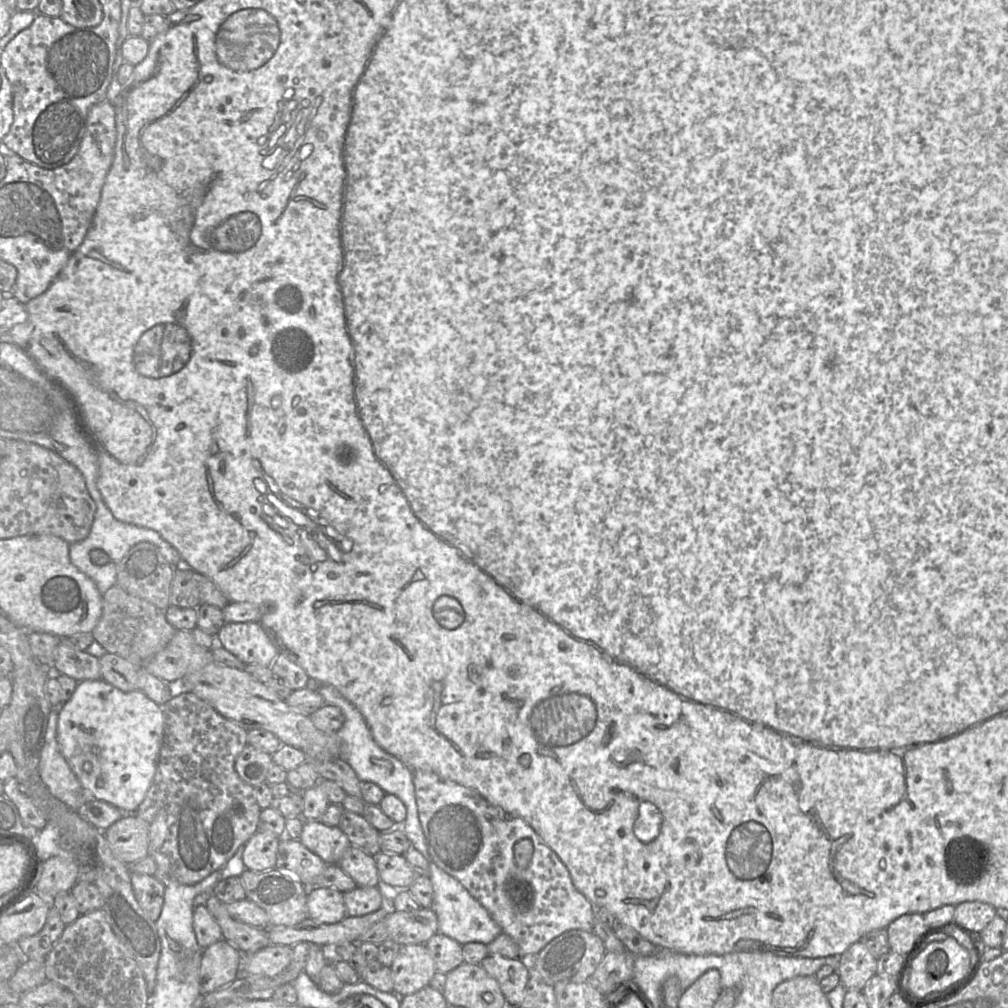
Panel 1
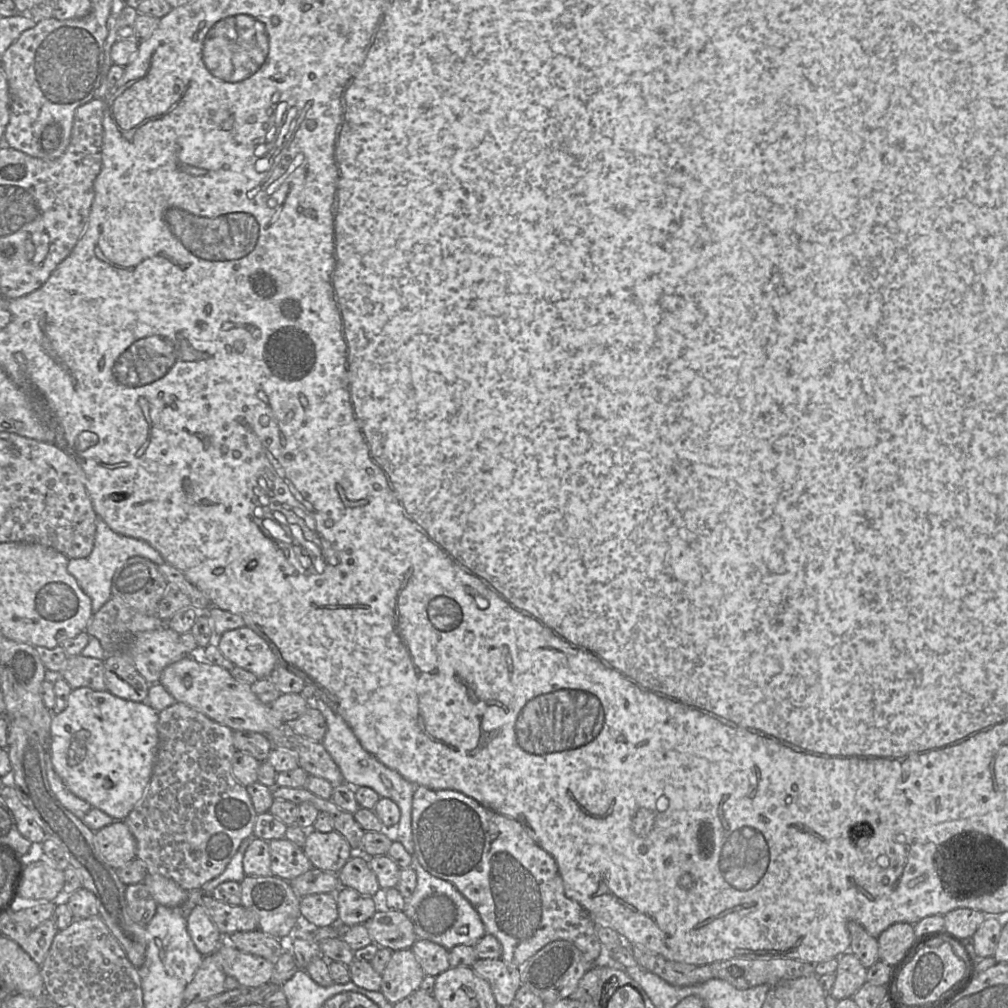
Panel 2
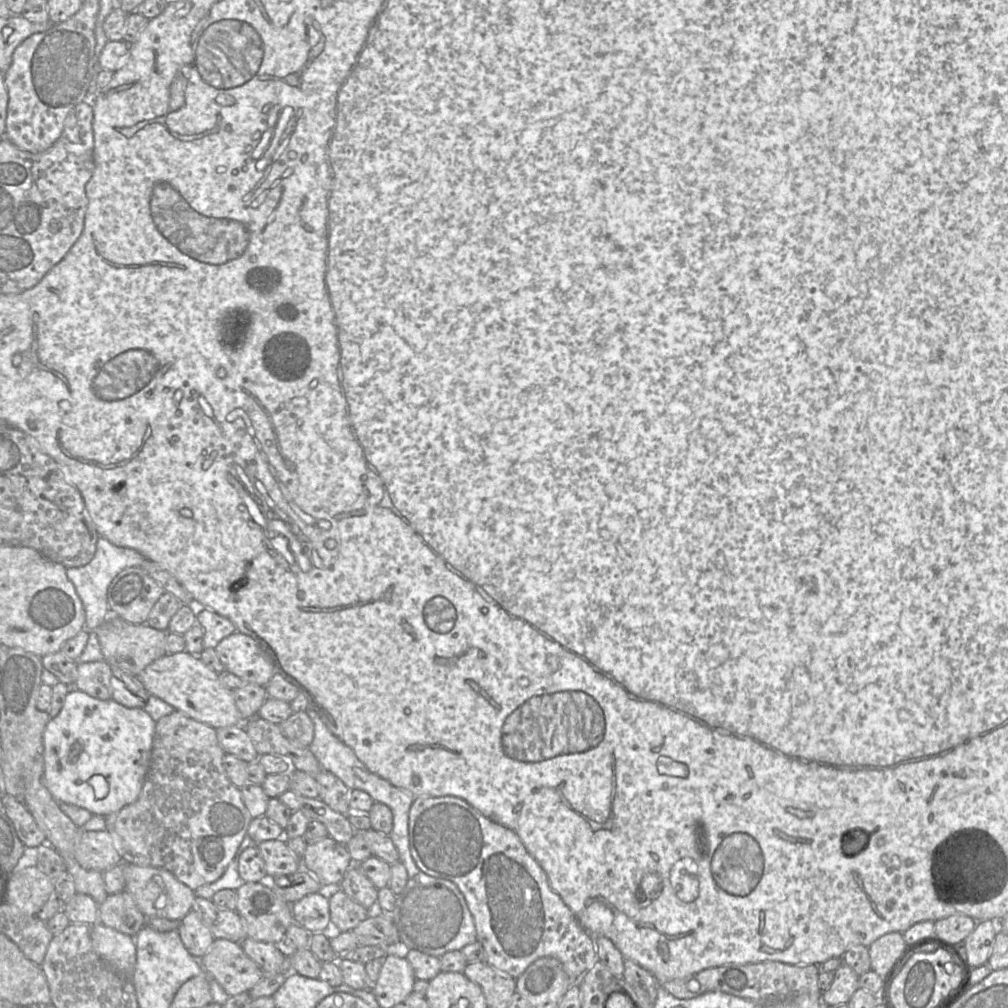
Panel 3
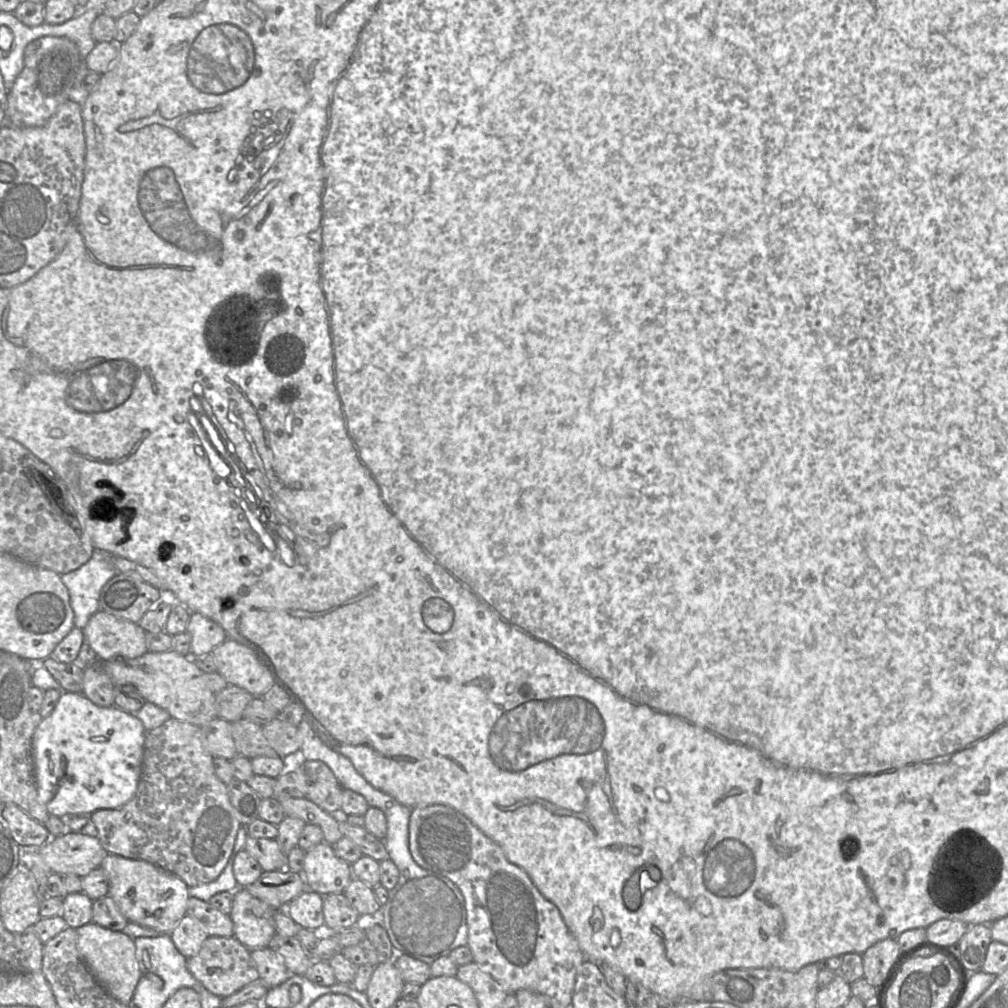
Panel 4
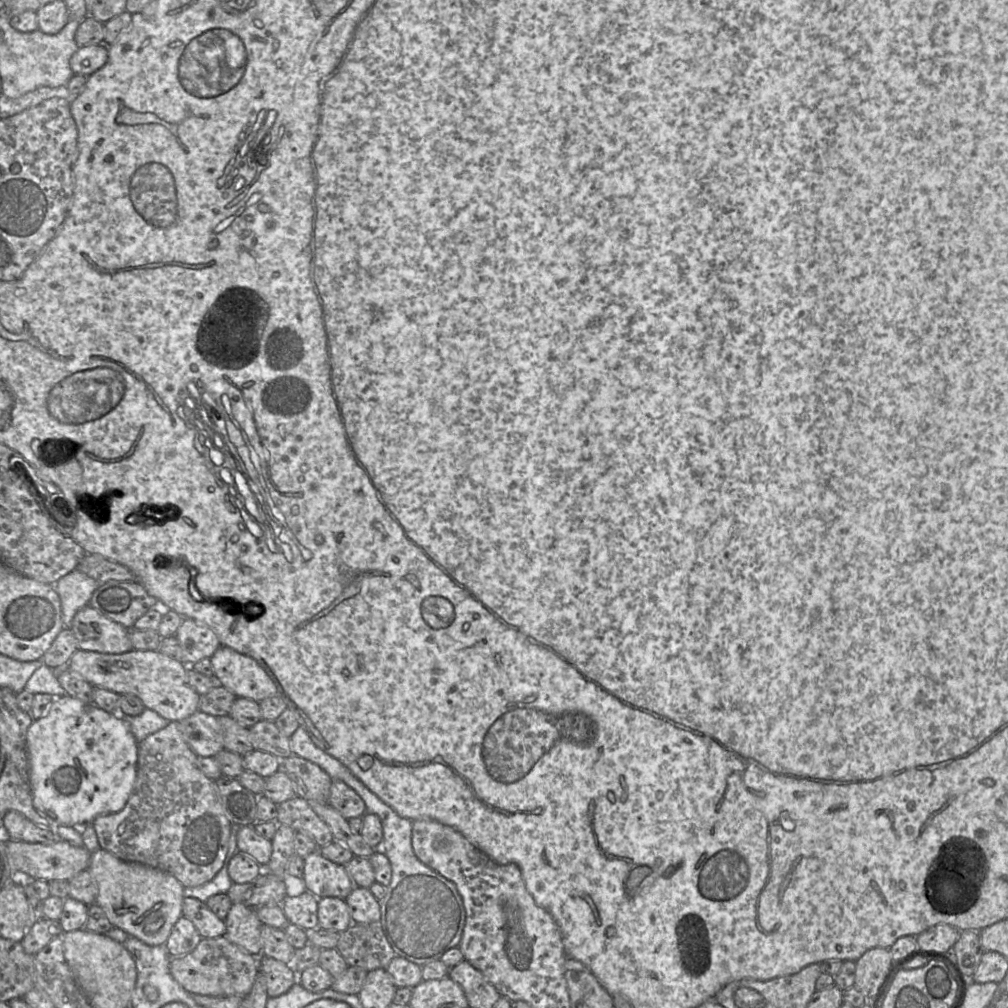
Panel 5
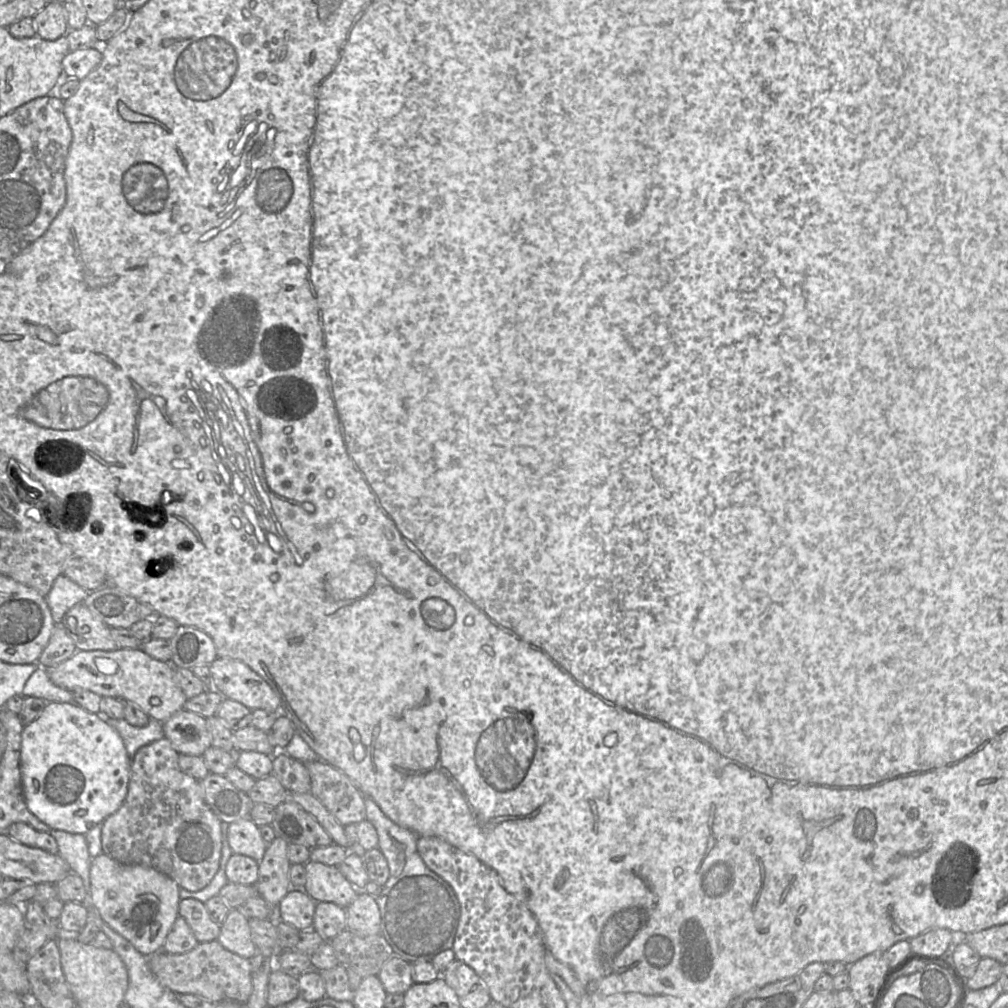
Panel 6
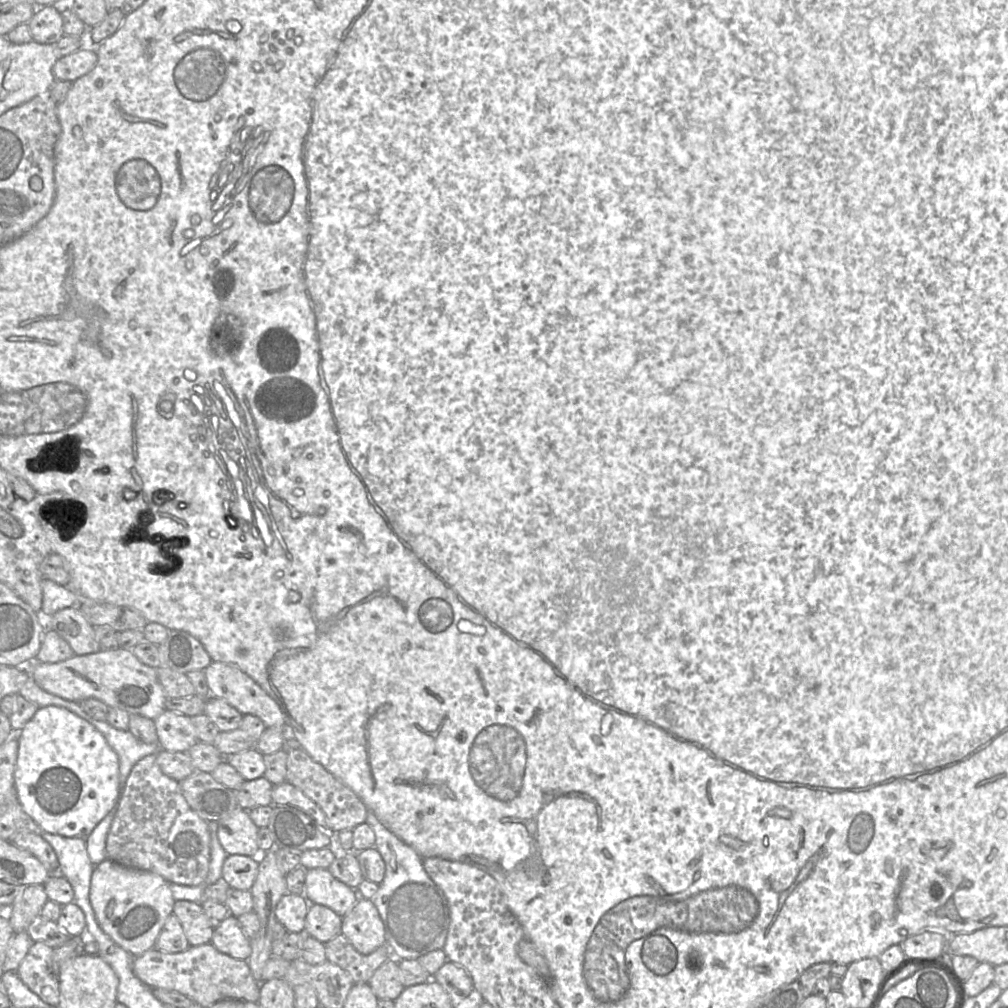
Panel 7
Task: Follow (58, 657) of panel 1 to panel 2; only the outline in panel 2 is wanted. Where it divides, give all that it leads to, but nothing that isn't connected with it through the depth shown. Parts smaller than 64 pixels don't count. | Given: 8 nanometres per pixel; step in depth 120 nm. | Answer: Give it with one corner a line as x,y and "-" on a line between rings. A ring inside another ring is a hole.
82,655
68,656
60,670
61,678
72,689
88,687
96,691
107,690
104,661

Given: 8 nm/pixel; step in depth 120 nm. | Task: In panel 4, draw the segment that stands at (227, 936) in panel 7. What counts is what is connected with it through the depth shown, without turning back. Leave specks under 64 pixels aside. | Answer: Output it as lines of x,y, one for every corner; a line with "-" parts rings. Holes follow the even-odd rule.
245,887
237,888
230,913
233,937
250,951
268,947
276,935
276,911
277,909
252,896

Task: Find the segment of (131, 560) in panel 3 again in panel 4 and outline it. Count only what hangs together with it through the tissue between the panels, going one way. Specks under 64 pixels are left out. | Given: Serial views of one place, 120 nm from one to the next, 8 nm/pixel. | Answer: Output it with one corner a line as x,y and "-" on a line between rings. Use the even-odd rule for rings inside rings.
95,549
87,563
74,571
61,575
61,580
69,592
70,604
74,612
74,627
83,629
90,617
99,610
99,598
102,588
111,578
117,575
111,563
111,556
115,555

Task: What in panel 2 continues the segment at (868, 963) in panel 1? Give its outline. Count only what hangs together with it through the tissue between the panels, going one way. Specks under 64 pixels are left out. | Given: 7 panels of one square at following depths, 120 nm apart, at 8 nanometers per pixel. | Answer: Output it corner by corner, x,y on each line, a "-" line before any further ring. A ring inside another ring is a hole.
849,950
838,957
836,981
830,995
836,1000
852,998
867,982
867,970
860,960

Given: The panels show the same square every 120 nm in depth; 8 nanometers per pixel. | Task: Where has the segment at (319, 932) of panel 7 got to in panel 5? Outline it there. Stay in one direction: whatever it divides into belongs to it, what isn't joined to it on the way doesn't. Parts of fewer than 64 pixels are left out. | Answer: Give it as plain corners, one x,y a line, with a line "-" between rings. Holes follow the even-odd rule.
325,897
318,899
318,926
340,933
352,925
349,907
344,899

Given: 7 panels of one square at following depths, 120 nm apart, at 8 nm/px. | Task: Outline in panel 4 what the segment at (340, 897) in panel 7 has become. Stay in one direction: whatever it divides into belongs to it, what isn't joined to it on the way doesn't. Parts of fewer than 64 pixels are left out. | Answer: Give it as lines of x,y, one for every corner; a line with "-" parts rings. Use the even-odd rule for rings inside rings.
317,844
305,854
302,875
306,888
322,896
343,893
354,878
351,865
336,855
332,845

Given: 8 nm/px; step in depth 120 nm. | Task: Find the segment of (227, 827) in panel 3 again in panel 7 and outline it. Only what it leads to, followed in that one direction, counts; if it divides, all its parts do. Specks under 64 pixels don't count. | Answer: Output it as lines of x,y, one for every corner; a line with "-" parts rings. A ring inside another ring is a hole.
156,754
140,759
129,773
115,808
106,839
107,858
125,867
154,872
169,882
197,886
208,875
210,842
208,821
190,808
182,794
179,781
161,771

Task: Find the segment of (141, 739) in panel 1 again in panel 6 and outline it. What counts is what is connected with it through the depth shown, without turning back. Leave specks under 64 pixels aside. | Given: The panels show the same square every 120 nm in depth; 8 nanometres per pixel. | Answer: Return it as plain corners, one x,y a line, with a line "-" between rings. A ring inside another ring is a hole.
48,702
42,713
22,731
20,767
23,785
23,795
27,808
40,821
47,824
51,829
63,830
71,833
86,834
90,828
102,823
108,816
116,812
124,802
130,779
132,759
129,757
124,742
115,728
110,726
101,714
86,711
76,703

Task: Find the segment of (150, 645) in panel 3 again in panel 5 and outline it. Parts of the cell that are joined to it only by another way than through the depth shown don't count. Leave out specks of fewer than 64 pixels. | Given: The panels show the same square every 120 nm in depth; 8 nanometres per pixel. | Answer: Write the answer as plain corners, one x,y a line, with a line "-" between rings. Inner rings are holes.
89,605
75,614
70,629
80,650
121,654
134,649
127,628

